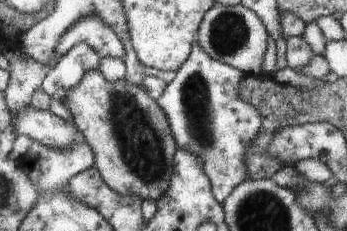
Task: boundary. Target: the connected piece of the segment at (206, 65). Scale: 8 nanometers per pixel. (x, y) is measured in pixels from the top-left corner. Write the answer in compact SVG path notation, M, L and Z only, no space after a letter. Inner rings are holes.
M196 40L188 60L182 64L180 70L177 70L176 77L168 83L164 94L155 100L166 115L166 120L170 122L172 138L177 148L190 150L202 160L202 170L208 176L212 194L219 203L224 202L228 194L246 180L248 170L246 170L244 154L254 138L258 138L258 128L262 126L262 118L258 110L254 110L254 106L250 106L238 96L238 88L244 77L245 74L237 68L210 58Z

